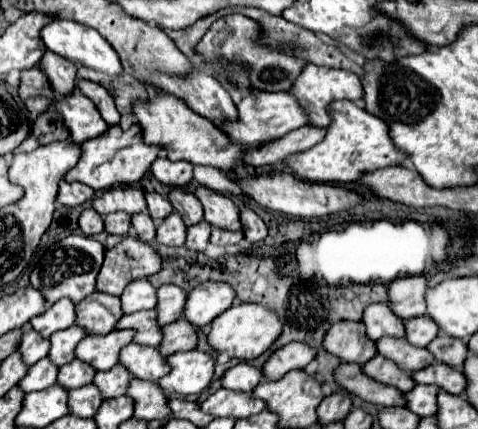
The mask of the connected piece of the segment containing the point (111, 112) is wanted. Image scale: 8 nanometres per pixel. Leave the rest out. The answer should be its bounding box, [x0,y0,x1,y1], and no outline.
[80,80,120,126]

